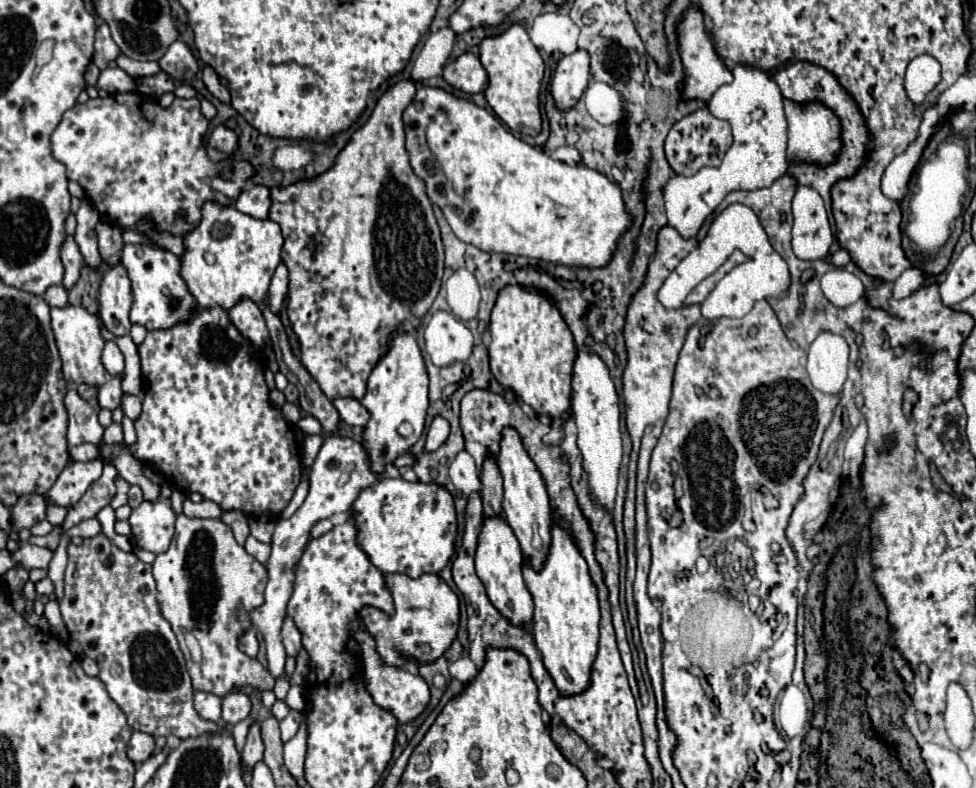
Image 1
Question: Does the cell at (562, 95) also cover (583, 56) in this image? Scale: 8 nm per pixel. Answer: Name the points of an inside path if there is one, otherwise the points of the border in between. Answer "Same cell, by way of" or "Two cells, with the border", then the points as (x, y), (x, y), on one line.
Same cell, by way of (562, 92), (568, 78)

